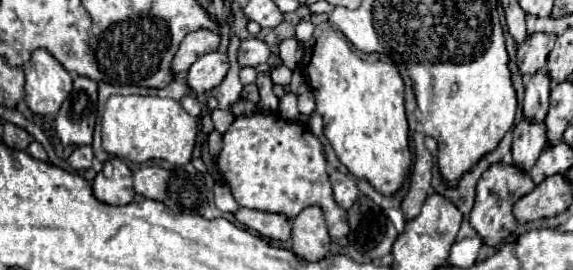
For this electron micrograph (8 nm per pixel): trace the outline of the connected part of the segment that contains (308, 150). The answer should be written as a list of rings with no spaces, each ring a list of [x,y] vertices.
[[[274,113],[236,117],[224,133],[218,169],[240,207],[284,213],[288,219],[294,219],[298,211],[310,203],[318,203],[324,211],[330,235],[334,239],[348,235],[346,211],[340,209],[332,197],[322,145],[306,125],[288,123]]]

